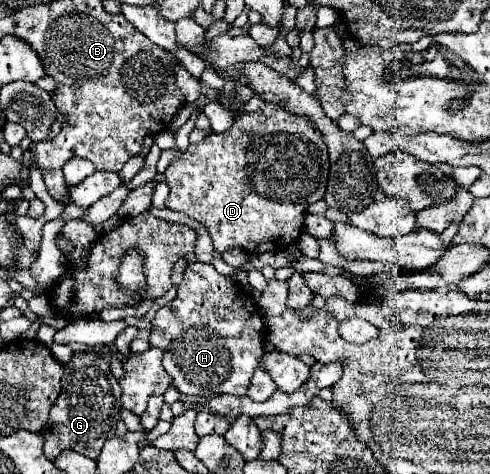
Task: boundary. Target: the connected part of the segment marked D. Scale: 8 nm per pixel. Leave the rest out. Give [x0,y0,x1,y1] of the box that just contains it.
[164,94,330,254]

